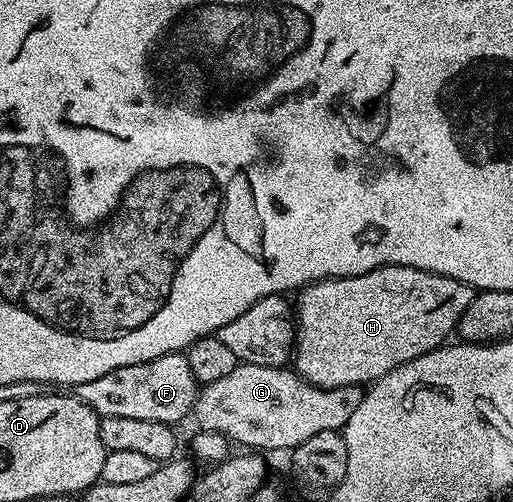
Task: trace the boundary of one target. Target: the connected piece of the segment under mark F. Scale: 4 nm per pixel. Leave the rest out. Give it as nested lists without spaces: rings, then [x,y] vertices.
[[[169,352],[160,358],[152,358],[152,362],[136,362],[136,366],[120,366],[120,370],[112,370],[108,374],[100,374],[100,378],[92,378],[92,382],[73,385],[73,395],[80,402],[88,405],[100,418],[144,418],[152,422],[164,422],[178,426],[182,419],[189,417],[194,411],[194,399],[198,397],[200,385],[192,374],[192,366],[188,366],[188,358],[182,352]]]

